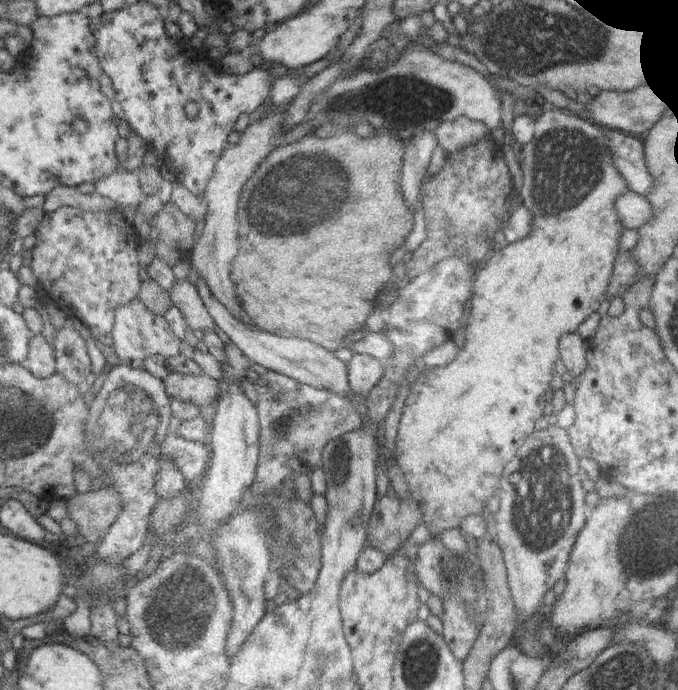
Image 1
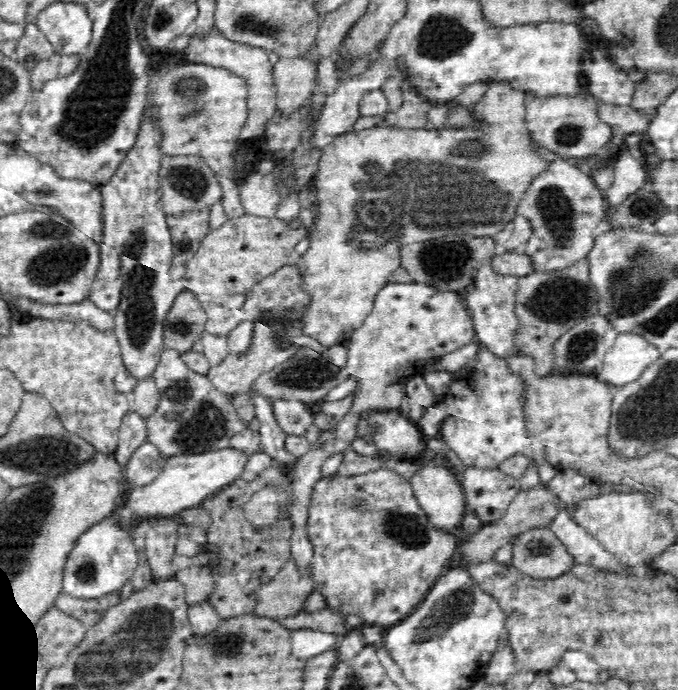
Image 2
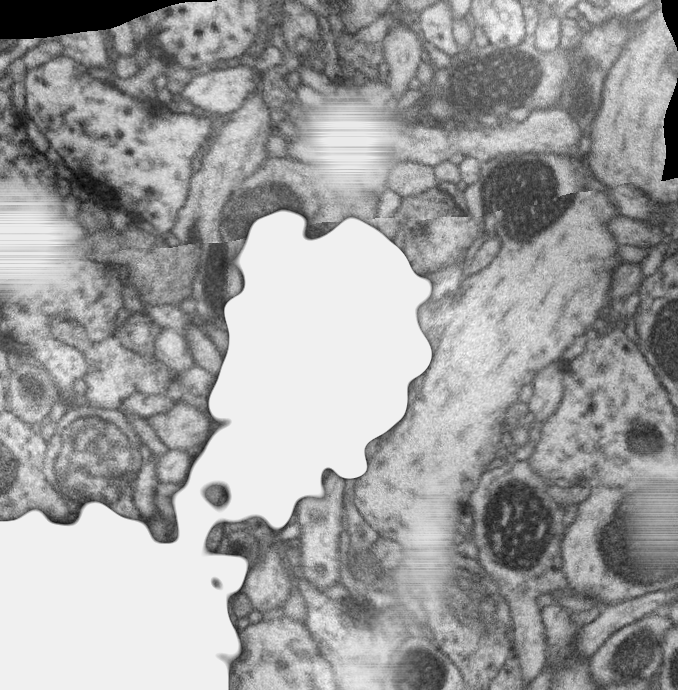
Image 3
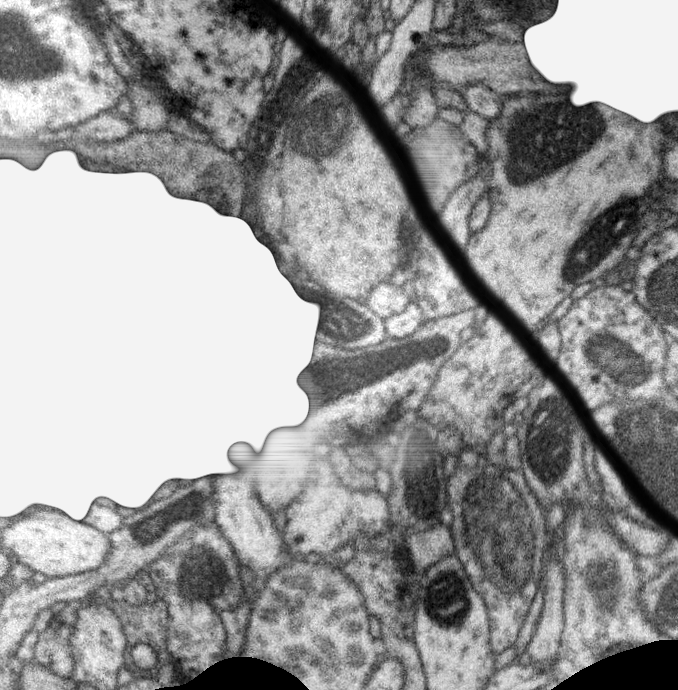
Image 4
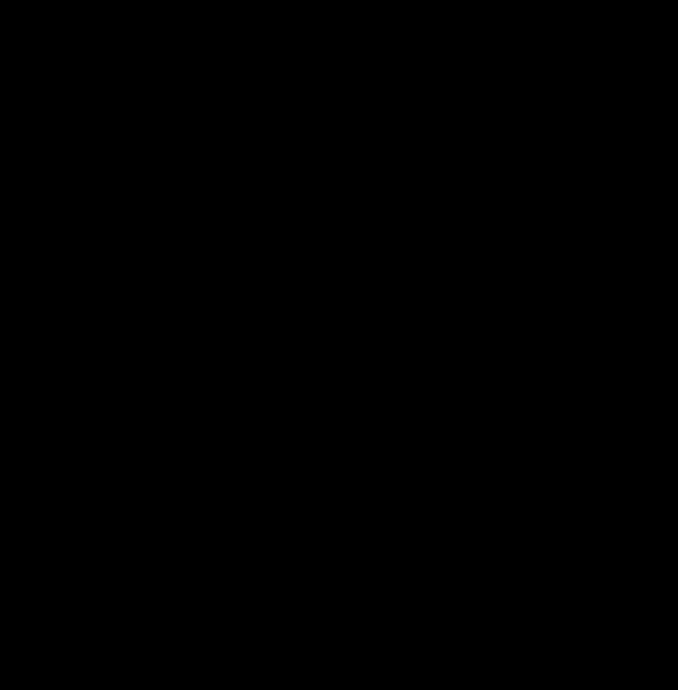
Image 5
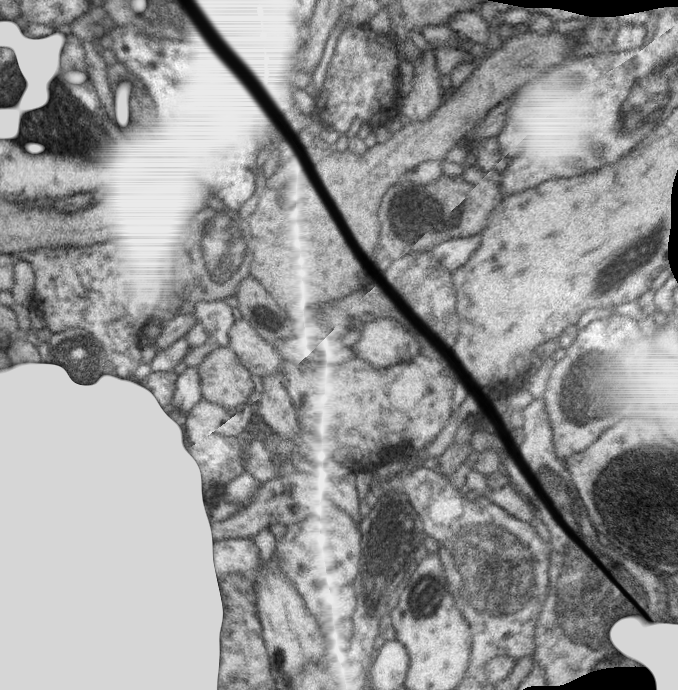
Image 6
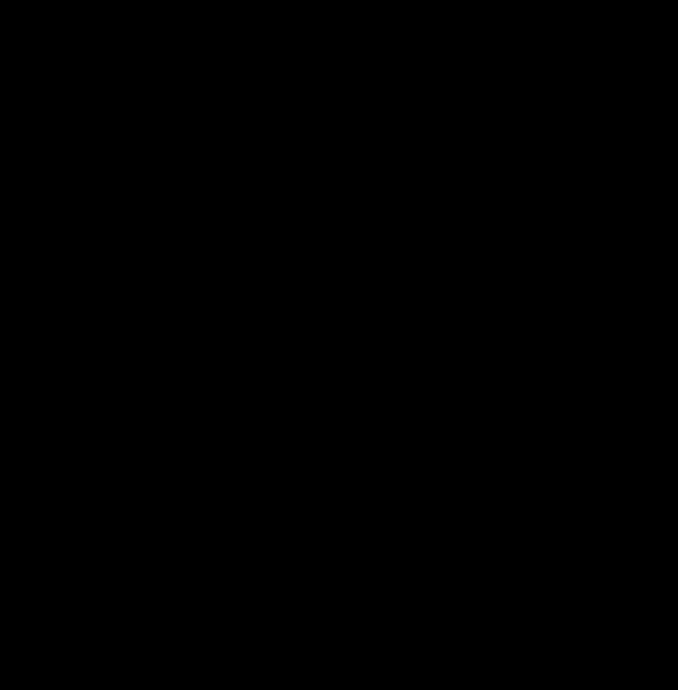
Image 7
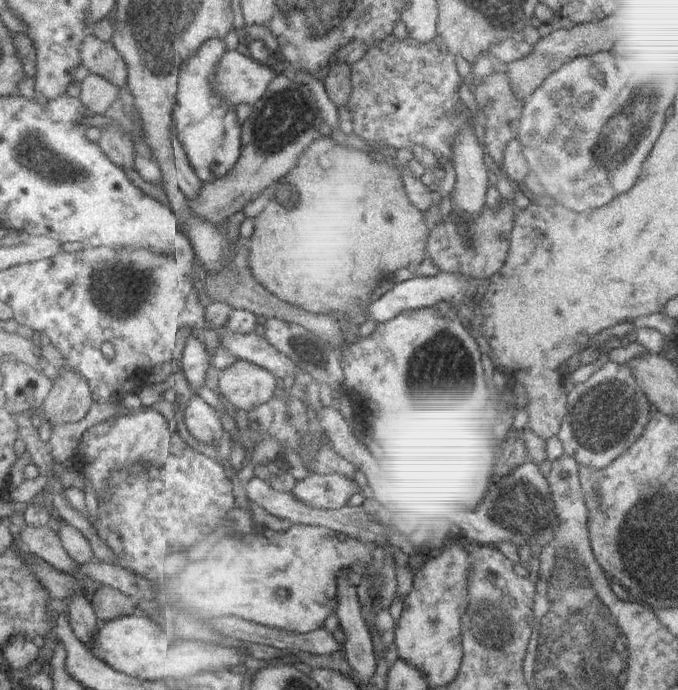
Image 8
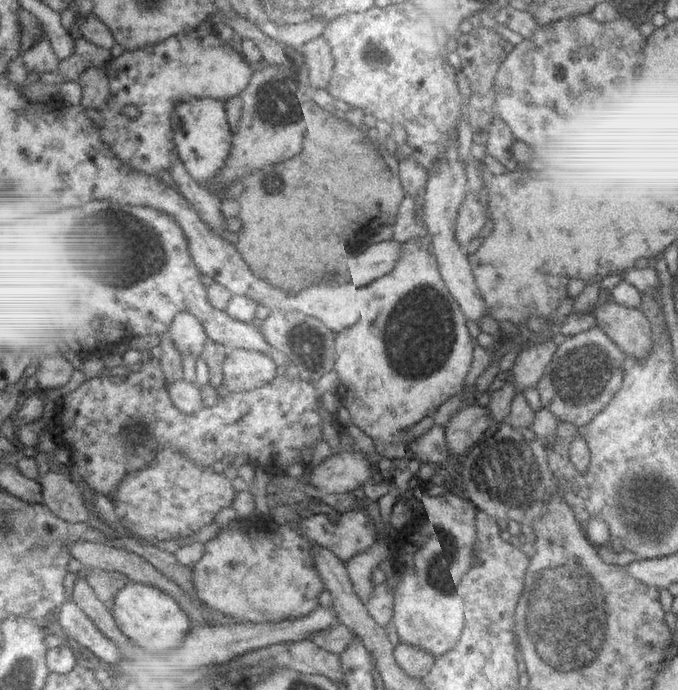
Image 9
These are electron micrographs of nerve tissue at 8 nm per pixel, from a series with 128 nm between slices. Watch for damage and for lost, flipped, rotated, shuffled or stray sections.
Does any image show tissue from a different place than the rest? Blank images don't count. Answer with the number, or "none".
2

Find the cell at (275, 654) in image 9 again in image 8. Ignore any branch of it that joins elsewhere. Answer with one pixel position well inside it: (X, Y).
(342, 689)

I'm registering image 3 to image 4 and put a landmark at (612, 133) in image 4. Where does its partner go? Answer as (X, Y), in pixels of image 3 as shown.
(568, 185)

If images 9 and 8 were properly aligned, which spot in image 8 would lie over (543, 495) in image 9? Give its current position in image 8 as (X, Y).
(557, 534)

